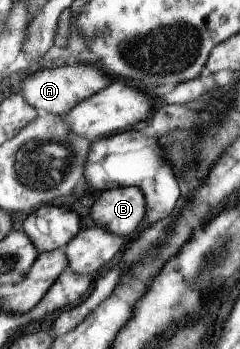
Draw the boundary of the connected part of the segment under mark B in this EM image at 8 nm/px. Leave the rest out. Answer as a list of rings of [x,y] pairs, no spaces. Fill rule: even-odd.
[[[120,186],[101,192],[92,205],[94,223],[123,239],[132,237],[145,220],[144,193],[136,186]]]

